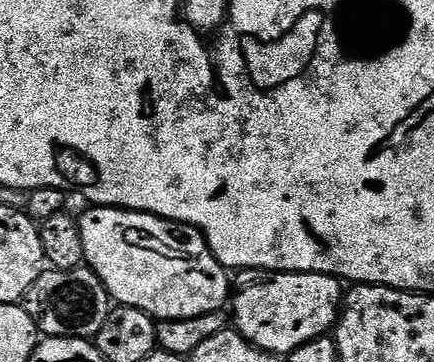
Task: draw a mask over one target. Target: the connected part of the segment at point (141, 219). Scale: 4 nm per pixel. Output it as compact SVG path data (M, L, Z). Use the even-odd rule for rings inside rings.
M89 207L85 214L80 214L79 224L83 235L85 265L99 275L110 298L117 305L142 309L157 321L191 319L204 313L219 313L226 308L231 297L230 274L225 266L217 262L200 229L191 225L178 227L154 213L135 213L131 209L112 207Z

